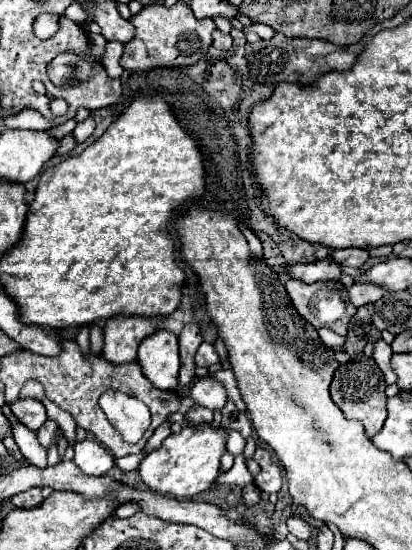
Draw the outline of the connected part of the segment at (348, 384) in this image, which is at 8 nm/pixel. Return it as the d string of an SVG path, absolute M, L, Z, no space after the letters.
M358 355L356 359L350 359L348 363L338 367L338 371L334 373L332 385L330 385L330 395L332 395L332 401L346 415L346 419L362 421L362 425L366 429L366 435L372 437L378 429L382 429L384 419L386 419L384 389L386 389L386 385L384 385L384 379L382 379L382 371L374 363L374 359L366 357L366 355Z

